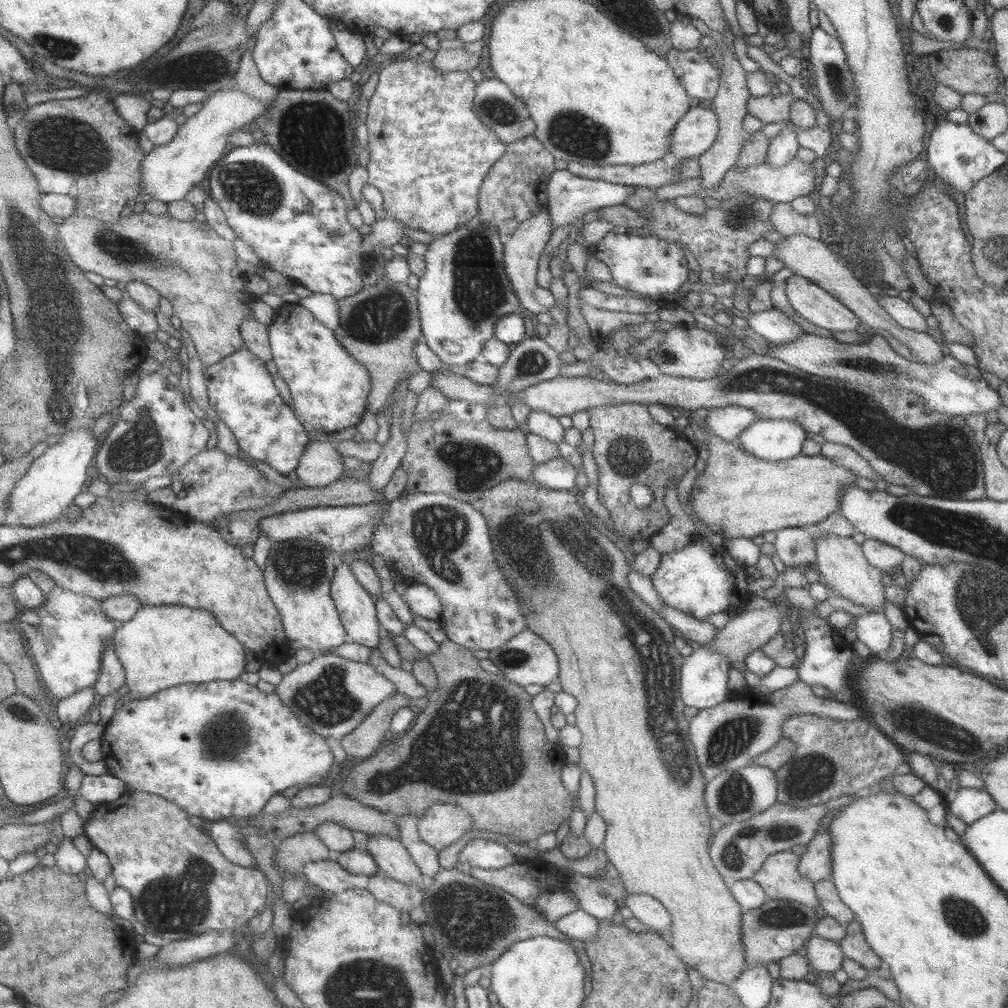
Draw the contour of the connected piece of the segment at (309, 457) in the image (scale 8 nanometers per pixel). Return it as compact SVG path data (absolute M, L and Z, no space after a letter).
M312 441L295 470L308 487L325 487L344 477L344 456L334 442Z

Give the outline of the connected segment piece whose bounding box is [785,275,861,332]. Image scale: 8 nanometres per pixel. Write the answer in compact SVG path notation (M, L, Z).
M795 275L785 281L786 296L802 318L830 331L859 330L861 320L842 301L808 278Z

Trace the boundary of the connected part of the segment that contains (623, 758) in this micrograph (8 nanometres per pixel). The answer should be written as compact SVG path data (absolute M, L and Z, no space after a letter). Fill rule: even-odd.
M518 478L501 482L498 486L487 490L483 494L483 507L480 508L487 515L491 523L492 542L495 543L495 554L500 554L500 566L508 570L508 578L512 578L512 586L516 586L516 592L520 594L520 602L524 602L524 610L528 610L528 616L546 616L546 618L529 618L528 629L535 631L540 637L548 640L556 653L560 655L561 683L563 691L572 693L579 700L579 708L575 712L577 725L583 730L584 742L581 747L581 764L595 784L595 811L607 824L607 836L604 842L604 851L609 858L611 868L624 882L628 896L632 894L648 894L656 898L672 914L673 925L671 928L671 946L675 953L688 967L700 972L702 978L710 981L721 982L727 985L733 984L737 976L747 969L744 956L744 947L741 941L741 906L737 904L729 890L727 880L716 870L709 855L710 836L715 832L715 821L709 814L705 803L705 778L698 765L697 755L690 740L688 720L683 713L686 705L680 695L681 668L685 658L681 656L674 643L678 635L649 604L646 604L631 588L627 581L628 562L622 550L618 550L604 534L600 534L594 523L586 522L584 508L578 499L579 491L561 490L558 494L552 488L548 488L536 480L526 481ZM544 548L550 558L550 574L544 574ZM526 580L530 582L530 588L534 592L526 594Z

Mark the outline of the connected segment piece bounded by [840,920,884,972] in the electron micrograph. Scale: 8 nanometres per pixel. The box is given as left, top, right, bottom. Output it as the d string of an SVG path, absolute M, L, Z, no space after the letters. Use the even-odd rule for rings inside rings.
M854 920L847 924L846 936L840 945L845 958L861 964L870 972L878 972L884 967L883 960L870 948L858 921Z

